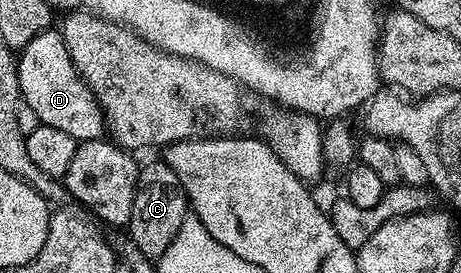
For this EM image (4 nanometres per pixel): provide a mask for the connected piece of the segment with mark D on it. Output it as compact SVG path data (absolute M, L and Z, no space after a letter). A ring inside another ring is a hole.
M55 28L34 35L34 39L30 39L30 43L26 43L26 47L19 50L16 74L23 104L27 111L35 112L40 124L58 127L58 131L66 131L66 135L74 135L77 143L98 141L105 136L104 112L101 111L100 104L96 102L96 97L90 91L90 87L81 79L79 71L70 59L70 51L66 51L64 37Z

